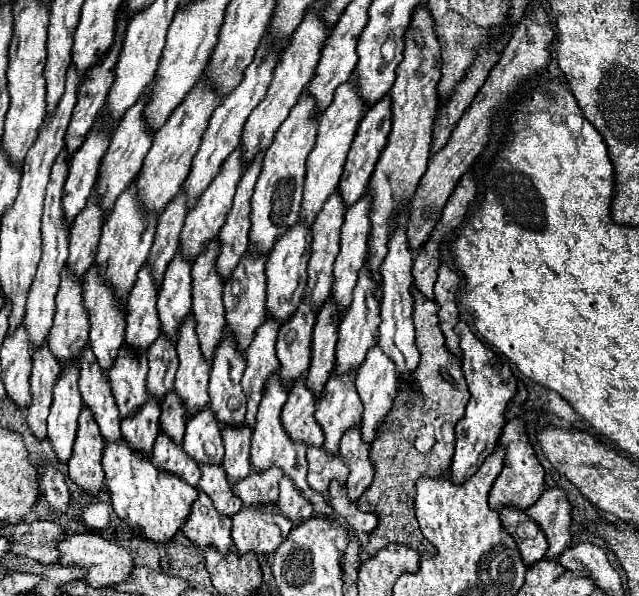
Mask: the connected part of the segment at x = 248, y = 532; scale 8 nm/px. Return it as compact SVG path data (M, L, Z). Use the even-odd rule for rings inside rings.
M278 502L242 506L232 516L232 540L240 554L270 554L288 536L292 522L280 512Z

